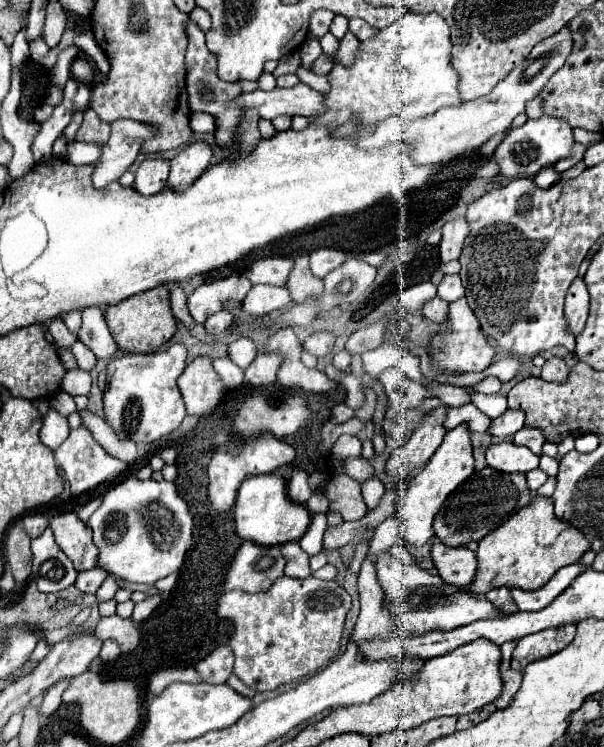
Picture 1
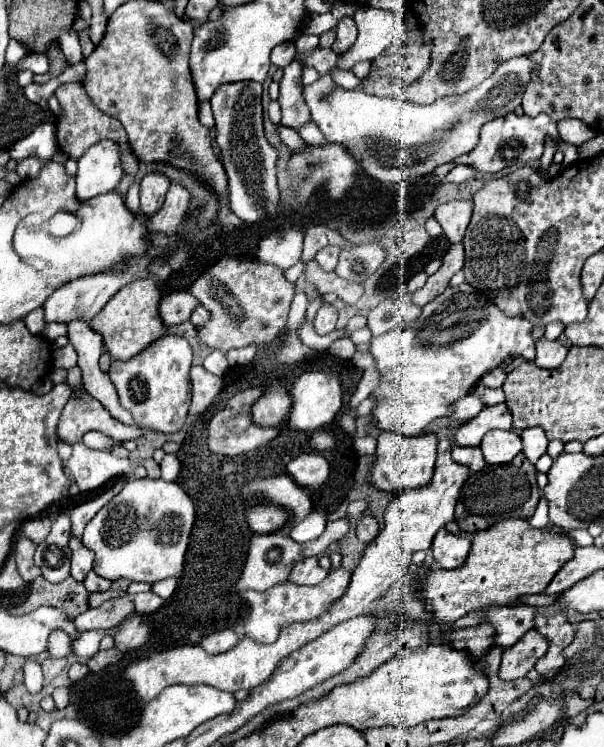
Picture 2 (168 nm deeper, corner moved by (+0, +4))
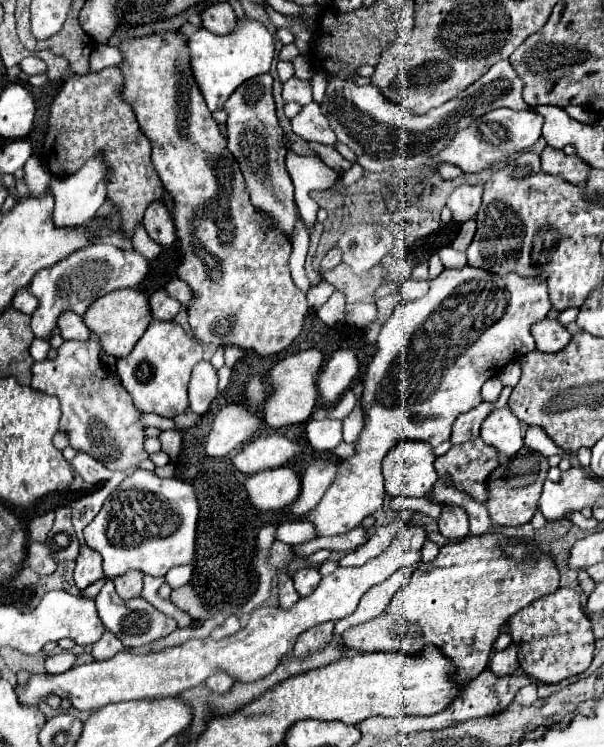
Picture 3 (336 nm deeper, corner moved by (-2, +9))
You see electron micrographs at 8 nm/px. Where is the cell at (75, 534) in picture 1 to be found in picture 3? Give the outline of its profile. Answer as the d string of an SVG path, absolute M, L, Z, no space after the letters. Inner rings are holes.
M82 546L80 554L76 558L76 568L74 568L74 582L76 586L82 590L88 584L100 580L104 576L102 572L102 556L98 556L98 552L94 552L90 546Z

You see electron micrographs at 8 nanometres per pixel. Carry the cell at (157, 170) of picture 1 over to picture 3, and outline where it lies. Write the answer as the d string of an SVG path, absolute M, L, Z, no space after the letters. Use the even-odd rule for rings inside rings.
M158 200L154 204L150 204L144 212L144 228L150 234L150 238L154 242L158 242L160 246L170 248L176 242L176 234L174 234L174 224L170 220L170 212L164 204L164 200Z

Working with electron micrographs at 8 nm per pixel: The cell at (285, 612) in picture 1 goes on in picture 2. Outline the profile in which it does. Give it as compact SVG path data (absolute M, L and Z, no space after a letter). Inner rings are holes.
M340 567L336 571L330 571L328 577L320 585L314 585L314 587L302 587L302 585L294 585L290 581L284 581L284 583L280 583L280 585L268 589L268 591L262 591L262 593L258 593L258 591L244 591L240 595L250 605L250 617L248 617L242 633L252 637L254 641L272 643L272 641L276 641L278 631L286 623L304 621L304 619L316 619L318 615L326 613L330 603L344 595L344 591L348 587L348 581L350 581L350 569Z

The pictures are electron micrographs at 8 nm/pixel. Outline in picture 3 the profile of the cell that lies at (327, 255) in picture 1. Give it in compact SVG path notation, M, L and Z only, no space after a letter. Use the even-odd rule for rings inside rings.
M332 248L324 258L322 258L322 272L326 272L326 270L330 270L330 268L334 268L334 266L338 266L342 262L342 252L338 250L338 248Z

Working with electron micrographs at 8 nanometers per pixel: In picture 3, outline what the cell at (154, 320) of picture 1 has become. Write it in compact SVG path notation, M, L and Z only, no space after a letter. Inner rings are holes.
M126 288L118 292L110 292L108 296L102 296L98 302L94 302L88 312L84 314L86 326L100 338L102 350L110 356L124 358L132 352L140 336L146 332L148 324L152 322L152 312L150 312L150 302L148 294L142 292L140 288Z

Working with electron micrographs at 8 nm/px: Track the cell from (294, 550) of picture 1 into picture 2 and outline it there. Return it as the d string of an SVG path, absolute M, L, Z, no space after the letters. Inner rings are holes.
M308 557L304 561L300 561L300 565L296 565L296 569L292 569L292 583L296 585L318 585L320 581L324 581L328 573L318 565L316 557Z

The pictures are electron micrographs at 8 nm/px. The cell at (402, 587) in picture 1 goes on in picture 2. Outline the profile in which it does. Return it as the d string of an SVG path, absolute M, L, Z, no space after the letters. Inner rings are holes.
M366 515L366 517L362 517L362 519L358 521L356 535L358 535L358 539L360 539L362 543L370 543L370 541L378 535L378 531L380 531L380 527L378 527L378 521L376 521L374 517Z

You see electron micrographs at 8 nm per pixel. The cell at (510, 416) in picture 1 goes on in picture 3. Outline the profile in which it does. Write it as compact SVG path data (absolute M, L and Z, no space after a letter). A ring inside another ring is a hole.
M506 386L496 402L482 402L480 406L472 408L470 412L460 414L452 426L450 442L452 444L464 444L470 438L478 438L480 428L482 428L482 420L486 420L486 416L490 416L490 412L494 412L498 408L506 408L512 390L513 388Z

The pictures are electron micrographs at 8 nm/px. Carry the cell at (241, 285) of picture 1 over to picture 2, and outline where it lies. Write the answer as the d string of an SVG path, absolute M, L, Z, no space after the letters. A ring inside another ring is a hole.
M174 291L162 297L160 301L160 317L164 327L172 327L190 319L190 313L198 305L196 297L188 291Z

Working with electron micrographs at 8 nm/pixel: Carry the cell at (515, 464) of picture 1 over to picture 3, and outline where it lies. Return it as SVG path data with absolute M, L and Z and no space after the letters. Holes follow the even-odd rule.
M510 408L492 412L482 424L480 438L504 456L514 456L522 448L520 422L510 412Z

